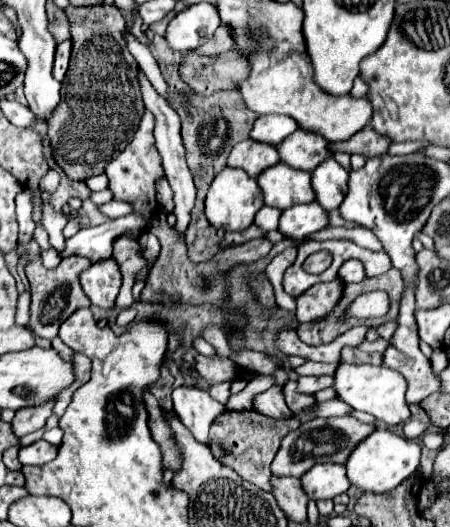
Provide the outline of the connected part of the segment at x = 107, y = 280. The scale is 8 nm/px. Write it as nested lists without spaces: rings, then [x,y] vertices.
[[[115,258],[95,262],[91,268],[87,268],[79,282],[85,292],[85,296],[91,300],[91,304],[111,310],[115,306],[115,298],[121,288],[121,272],[115,262]]]

